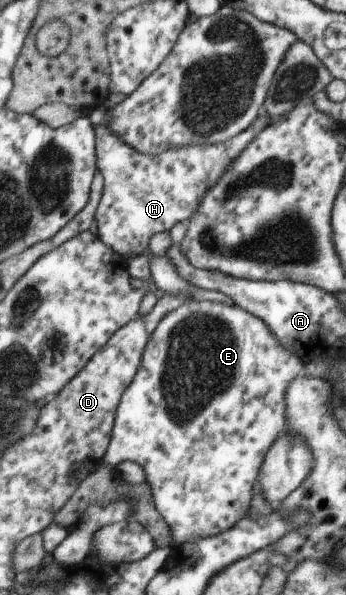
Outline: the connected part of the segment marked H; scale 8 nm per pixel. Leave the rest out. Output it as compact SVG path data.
M107 106L85 113L95 126L96 131L96 170L103 175L104 187L96 210L97 230L104 242L120 251L126 257L139 256L149 250L149 239L155 234L171 230L177 222L186 223L200 207L201 199L206 195L222 174L229 170L233 161L247 148L247 145L265 127L277 122L279 117L259 115L243 132L219 144L189 145L178 149L167 149L158 155L143 154L116 135L108 125L110 112Z

